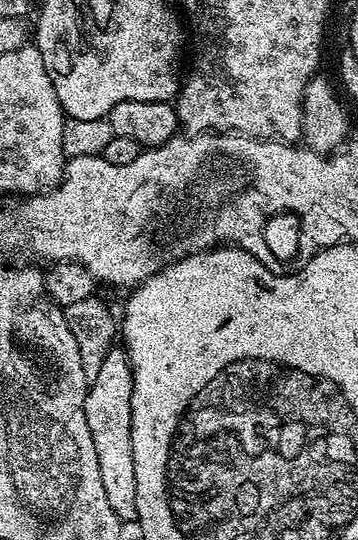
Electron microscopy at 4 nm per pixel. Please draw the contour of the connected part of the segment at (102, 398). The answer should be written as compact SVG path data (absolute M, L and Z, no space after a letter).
M112 346L105 354L105 363L97 378L90 381L85 398L85 422L89 422L89 434L93 438L93 450L97 450L97 467L101 470L101 483L105 498L113 506L113 514L121 522L138 521L137 474L133 471L133 438L131 437L131 399L133 398L133 374L131 363L122 347Z

